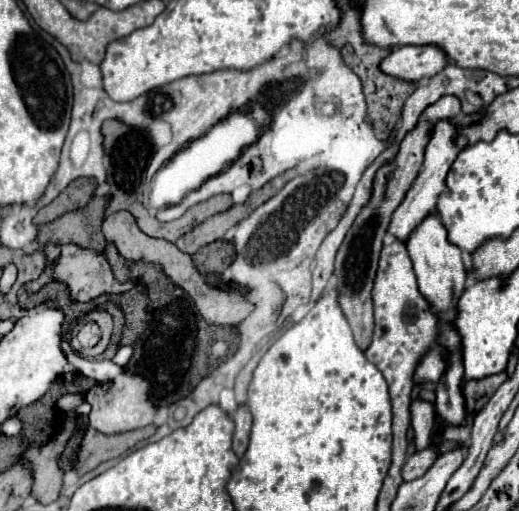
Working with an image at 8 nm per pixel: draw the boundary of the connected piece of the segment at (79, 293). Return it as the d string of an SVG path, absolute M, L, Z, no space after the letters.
M64 244L62 246L62 254L60 258L56 260L56 272L54 272L54 278L64 282L68 288L70 288L70 296L76 300L76 302L88 302L88 300L94 300L98 298L100 294L114 294L114 292L128 292L132 290L138 280L128 280L128 282L118 282L114 278L114 272L112 272L112 266L110 262L106 260L106 256L102 252L96 252L92 248L82 248L82 246L76 246L76 244Z

